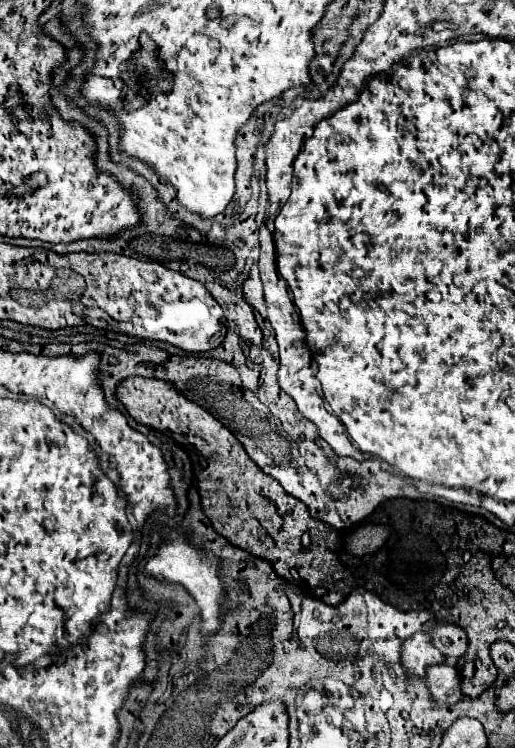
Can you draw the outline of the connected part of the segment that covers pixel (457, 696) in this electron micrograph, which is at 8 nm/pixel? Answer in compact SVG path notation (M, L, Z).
M442 663L442 665L428 667L426 685L438 703L452 705L452 703L464 699L464 695L460 693L460 675L454 665Z

